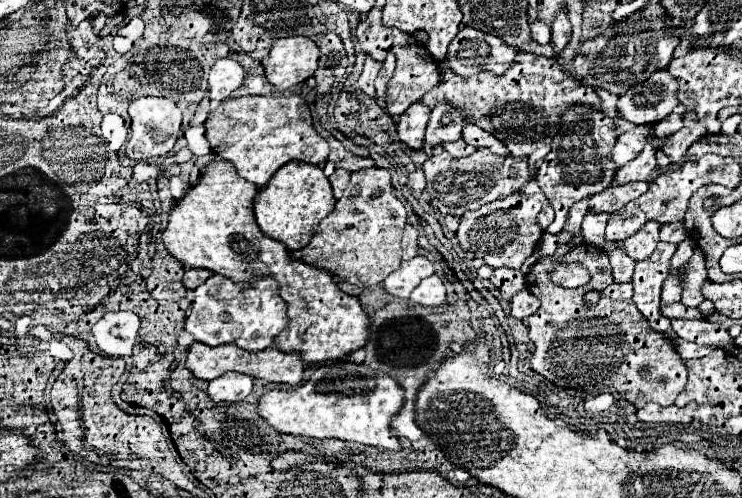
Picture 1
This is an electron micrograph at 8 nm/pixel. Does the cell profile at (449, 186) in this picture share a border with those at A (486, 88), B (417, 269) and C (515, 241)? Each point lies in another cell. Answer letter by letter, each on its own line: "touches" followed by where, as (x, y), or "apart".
A: touches (524, 158)
B: apart
C: touches (490, 202)

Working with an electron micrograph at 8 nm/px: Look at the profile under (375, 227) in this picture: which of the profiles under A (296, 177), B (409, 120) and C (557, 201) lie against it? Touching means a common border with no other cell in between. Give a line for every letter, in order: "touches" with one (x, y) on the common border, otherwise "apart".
A: touches (319, 223)
B: apart
C: apart

